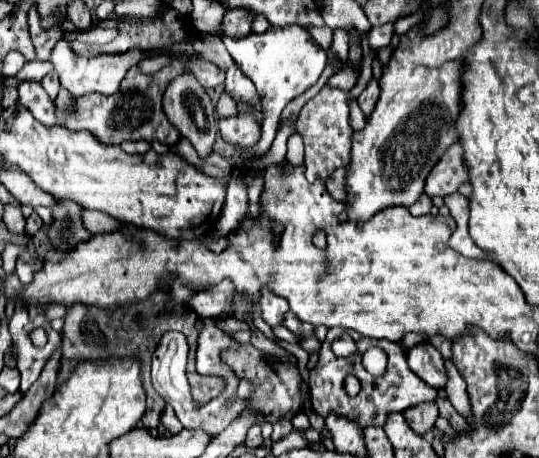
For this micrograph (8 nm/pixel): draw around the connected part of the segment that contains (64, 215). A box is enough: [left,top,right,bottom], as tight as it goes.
[49,201,89,249]

